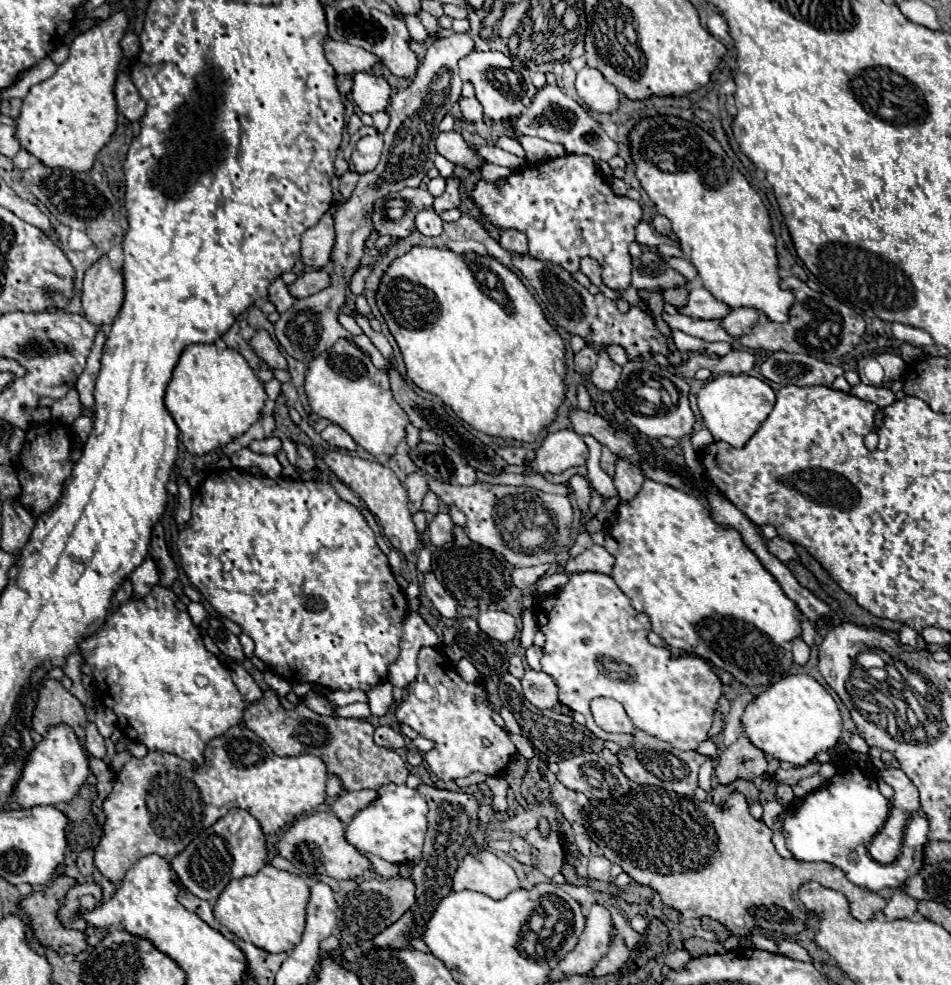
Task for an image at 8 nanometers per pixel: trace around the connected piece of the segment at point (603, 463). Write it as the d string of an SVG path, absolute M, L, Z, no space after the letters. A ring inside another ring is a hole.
M602 447L602 457L600 457L600 467L612 477L614 475L614 465L618 461L618 455L614 455L608 447Z

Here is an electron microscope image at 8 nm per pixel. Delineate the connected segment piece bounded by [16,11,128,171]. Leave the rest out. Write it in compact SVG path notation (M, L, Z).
M124 11L112 13L108 19L100 21L90 31L80 33L72 41L68 59L58 67L58 71L50 79L30 87L22 103L22 113L16 121L16 137L20 139L22 147L34 157L38 157L44 165L64 167L72 171L90 171L98 151L110 141L112 133L116 131L118 111L116 111L116 99L114 99L114 83L116 83L118 65L122 59L120 39L124 37L126 29L128 29L126 13Z

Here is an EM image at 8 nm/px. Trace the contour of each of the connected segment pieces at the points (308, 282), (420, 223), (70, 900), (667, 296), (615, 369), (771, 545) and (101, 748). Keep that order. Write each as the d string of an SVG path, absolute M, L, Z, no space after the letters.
M308 269L304 275L300 275L296 279L296 283L288 285L290 293L294 297L308 297L308 295L314 295L322 289L326 289L330 285L330 273L326 269Z
M430 209L420 211L416 215L416 229L422 235L428 235L428 237L438 237L442 233L442 223L444 221L434 211L430 211Z
M84 883L84 885L74 885L64 901L64 907L60 909L60 921L66 927L76 927L80 931L86 929L86 921L84 921L84 913L80 907L80 897L84 895L94 895L98 901L102 901L102 889L96 883Z
M674 287L674 289L664 291L664 301L672 303L674 307L680 307L686 303L686 295L688 295L688 291L684 287Z
M606 345L600 347L598 351L598 361L596 361L596 369L592 371L592 381L598 389L612 393L616 389L616 381L620 379L620 371L622 367L618 363L614 363L608 353L606 353Z
M780 537L768 541L768 549L770 549L770 553L774 553L780 561L790 561L790 559L796 559L796 557L798 557L794 545L788 543L788 541L784 541L784 539L780 539Z
M88 723L84 747L86 747L94 757L100 757L100 759L106 757L106 741L104 741L104 737L100 735L96 723Z

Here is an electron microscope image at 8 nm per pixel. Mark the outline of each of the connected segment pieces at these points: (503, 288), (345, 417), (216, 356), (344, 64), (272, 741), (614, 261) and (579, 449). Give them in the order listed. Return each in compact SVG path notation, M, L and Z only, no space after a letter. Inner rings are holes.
M412 247L384 273L376 301L404 355L408 377L420 389L440 397L476 431L532 443L556 419L556 411L566 397L564 339L550 325L542 307L516 273L496 259L456 255L438 247ZM430 291L438 305L430 305Z
M338 339L332 349L320 353L306 373L306 395L312 411L342 429L374 457L392 457L406 437L408 415L394 401L388 373L376 369L370 357L352 341Z
M190 345L184 349L172 381L166 389L166 407L172 413L176 425L180 427L180 439L188 453L192 455L206 455L214 449L224 447L226 443L234 441L236 437L244 435L250 425L254 425L260 419L260 409L264 407L264 401L268 399L264 391L264 383L258 381L254 371L248 367L244 357L236 353L234 349L218 351L216 345Z
M326 39L324 51L326 51L328 63L334 67L338 75L348 75L356 71L372 71L372 67L380 61L374 53L362 47L334 41L334 39Z
M264 691L264 699L260 703L250 703L244 711L244 723L248 729L252 729L260 739L264 739L268 743L268 747L280 755L280 757L290 757L290 755L302 755L302 753L310 753L310 755L318 755L326 767L328 773L334 773L342 779L344 789L348 791L360 791L360 789L380 789L382 785L388 783L396 783L396 785L404 785L408 771L406 771L406 763L400 759L400 755L392 749L386 747L378 747L372 741L372 733L374 727L364 721L364 719L336 719L336 717L322 717L314 711L310 711L306 705L296 705L294 709L286 709L280 705L280 699L274 691Z
M562 155L554 161L544 161L536 165L528 165L524 171L514 173L504 179L502 187L494 187L492 183L480 179L472 193L474 203L480 211L502 229L518 229L526 233L530 249L528 253L542 261L552 261L562 265L566 271L580 271L580 259L592 257L602 265L602 279L612 289L628 289L630 287L630 271L632 257L628 253L630 241L634 241L634 229L642 219L642 207L638 201L630 197L614 195L610 185L596 173L594 159L588 155Z
M574 429L548 433L542 447L536 451L532 467L540 473L562 473L568 467L584 465L588 459L588 445Z

